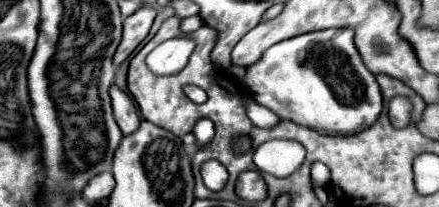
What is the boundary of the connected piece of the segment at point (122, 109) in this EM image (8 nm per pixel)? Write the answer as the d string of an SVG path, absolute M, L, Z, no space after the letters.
M116 83L110 87L110 97L112 97L112 109L114 109L114 119L118 127L122 129L124 135L130 135L138 129L140 125L140 115L136 111L136 105L130 95L126 95Z

